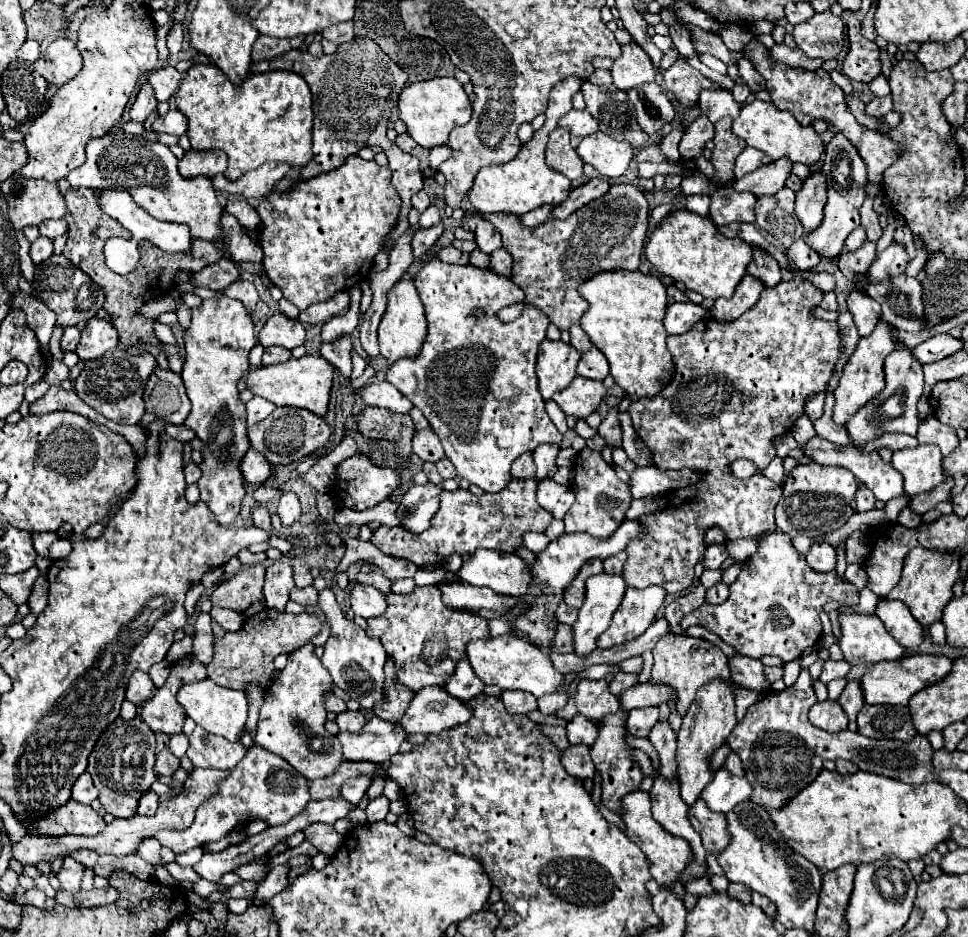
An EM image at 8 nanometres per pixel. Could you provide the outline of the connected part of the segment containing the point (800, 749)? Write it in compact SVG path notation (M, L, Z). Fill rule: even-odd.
M801 671L793 687L781 693L769 691L761 701L747 709L745 719L731 731L729 743L745 765L747 781L753 785L753 803L771 809L781 807L819 775L825 759L847 759L857 763L859 769L905 783L935 781L935 769L931 763L925 763L933 753L925 735L917 735L911 743L899 743L893 739L867 739L851 731L827 733L813 727L807 719L807 713L815 701L817 697L809 671Z

